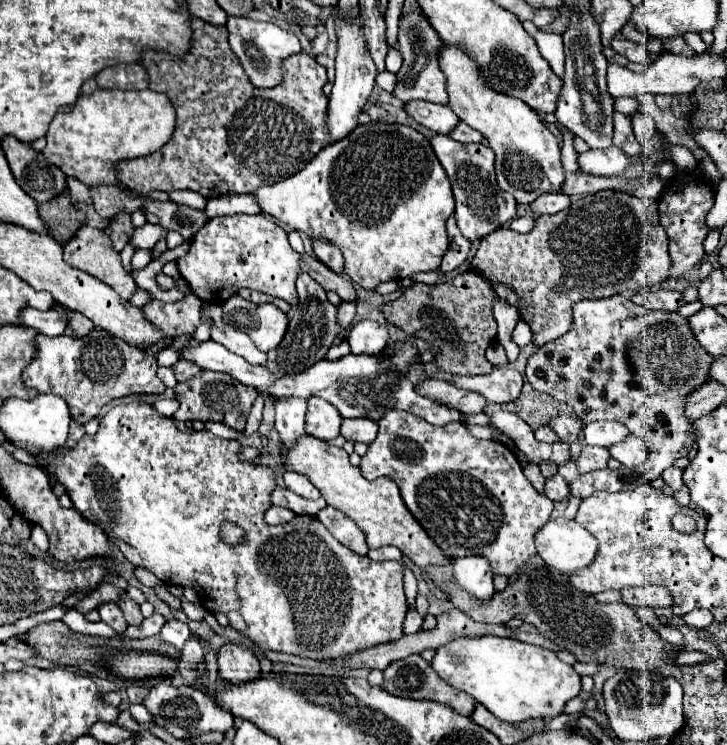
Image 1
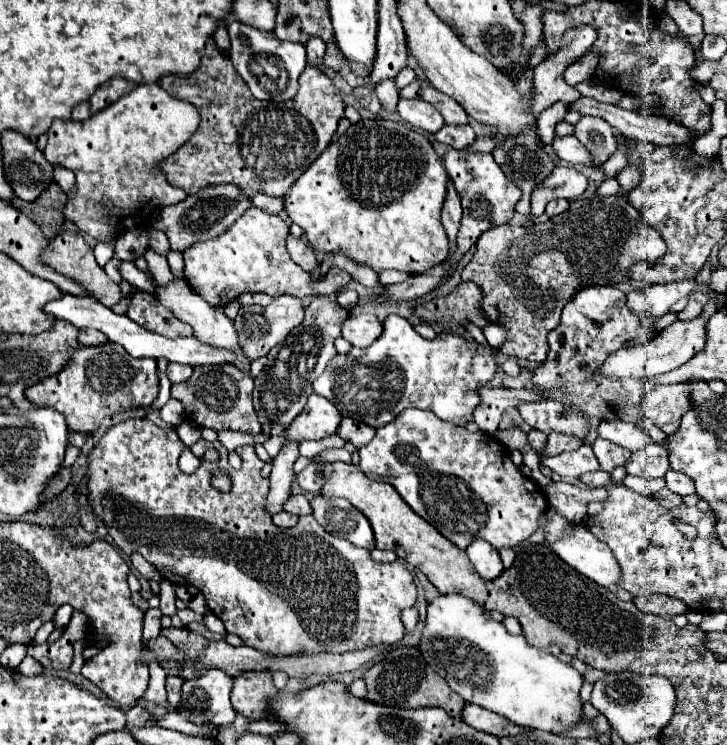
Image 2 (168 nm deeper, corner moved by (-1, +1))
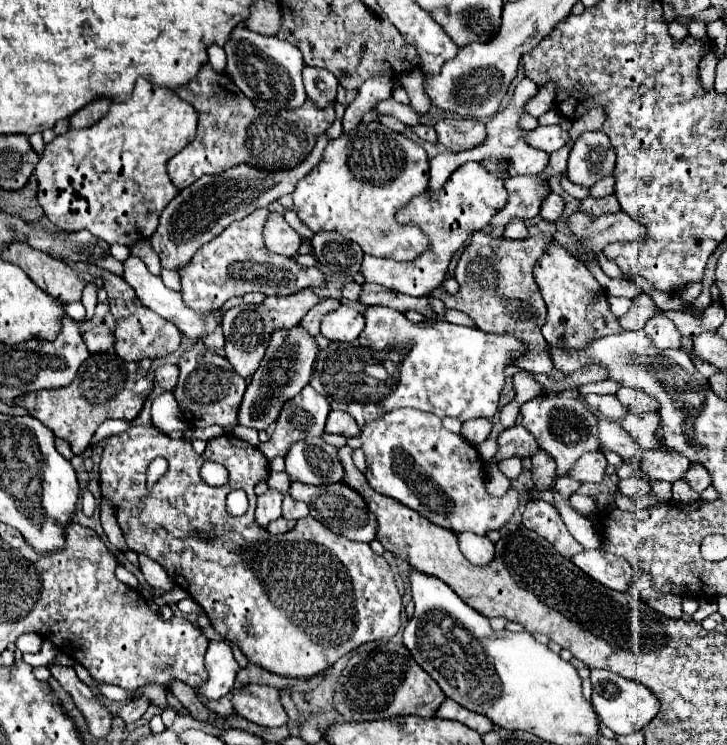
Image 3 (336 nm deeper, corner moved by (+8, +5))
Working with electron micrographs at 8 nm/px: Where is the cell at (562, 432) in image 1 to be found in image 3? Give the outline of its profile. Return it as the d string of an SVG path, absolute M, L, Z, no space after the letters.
M538 451L532 457L532 479L534 479L534 491L548 491L552 489L554 477L556 477L556 463L554 459L550 459L550 455L546 455L544 451Z

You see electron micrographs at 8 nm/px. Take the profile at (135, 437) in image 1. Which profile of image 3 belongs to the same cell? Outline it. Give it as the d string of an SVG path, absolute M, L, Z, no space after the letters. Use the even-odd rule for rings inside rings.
M154 425L130 427L128 431L110 437L106 443L100 461L100 487L102 495L116 507L126 545L164 565L174 585L192 595L208 615L212 627L226 641L238 645L250 663L282 677L310 679L332 667L352 649L368 641L390 639L398 633L402 597L386 559L376 555L370 545L336 535L314 517L296 521L296 527L286 535L270 535L254 523L254 487L270 475L268 459L258 447L234 435L222 435L208 441L204 455L196 455L188 441L170 439ZM156 457L168 461L168 471L154 483L152 491L148 491L146 471ZM206 461L216 461L226 467L228 483L224 487L210 487L202 481L200 467ZM234 489L246 491L250 501L248 511L240 517L228 515L226 511L226 495Z

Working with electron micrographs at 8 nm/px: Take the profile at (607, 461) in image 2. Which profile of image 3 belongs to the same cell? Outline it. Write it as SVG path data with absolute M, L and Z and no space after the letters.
M602 419L598 429L600 429L598 435L600 435L602 449L616 451L622 459L630 459L638 453L638 443L634 441L634 437L626 429L620 427L620 423Z

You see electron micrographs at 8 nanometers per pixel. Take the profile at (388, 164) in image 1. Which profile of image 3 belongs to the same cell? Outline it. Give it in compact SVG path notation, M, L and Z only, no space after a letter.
M360 123L350 135L340 135L330 141L324 149L324 159L316 165L304 179L298 181L294 189L294 209L298 211L302 223L306 223L314 233L336 231L346 239L356 241L364 253L376 257L390 257L396 261L416 259L426 249L426 235L418 227L400 227L396 221L396 211L402 209L414 195L428 189L428 157L426 151L412 139L394 133L382 123Z

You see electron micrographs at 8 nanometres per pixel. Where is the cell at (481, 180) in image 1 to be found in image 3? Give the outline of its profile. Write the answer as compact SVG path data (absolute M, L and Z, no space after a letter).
M464 163L458 167L450 179L444 183L444 187L438 193L424 191L422 195L416 195L406 207L398 211L398 223L400 225L416 225L428 235L428 251L424 251L414 261L394 261L394 259L382 259L374 255L364 255L364 265L360 273L364 275L366 283L376 283L386 289L424 297L430 295L432 289L442 285L444 273L448 271L450 259L456 249L460 249L474 231L482 231L488 227L490 219L506 205L506 189L502 177L486 171L480 163Z

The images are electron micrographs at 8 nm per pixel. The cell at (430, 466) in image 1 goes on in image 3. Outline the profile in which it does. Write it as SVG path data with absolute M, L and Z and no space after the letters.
M394 409L386 413L382 419L368 423L360 433L362 451L366 455L366 479L370 487L386 497L400 501L402 505L418 511L422 517L430 519L436 525L442 525L454 533L472 531L478 535L486 535L490 529L504 527L512 513L518 507L520 495L516 491L508 491L504 497L490 497L486 491L486 475L484 465L480 461L478 451L464 441L460 435L450 433L442 427L442 421L436 415L422 413L418 409Z

